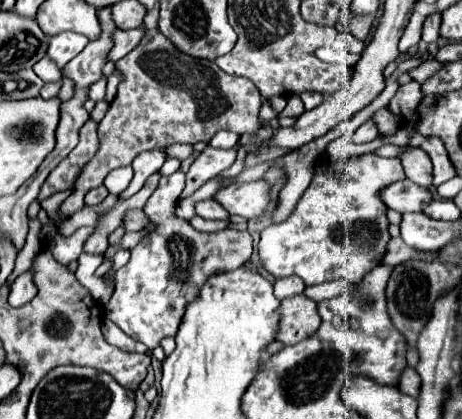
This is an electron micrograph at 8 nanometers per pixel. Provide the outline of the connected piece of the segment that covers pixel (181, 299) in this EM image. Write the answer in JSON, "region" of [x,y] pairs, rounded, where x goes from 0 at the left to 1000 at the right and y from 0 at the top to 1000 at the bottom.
{"region":[[[379,408],[348,427],[331,465],[318,475],[310,504],[323,537],[335,537],[335,547],[284,594],[275,632],[249,647],[249,695],[227,728],[232,761],[323,833],[335,833],[353,804],[383,795],[400,728],[409,714],[426,709],[426,685],[435,685],[452,656],[478,642],[526,637],[548,599],[548,575],[535,551],[483,547],[470,556],[435,556],[418,547],[409,527],[383,518],[379,494],[396,446],[400,413]]]}

